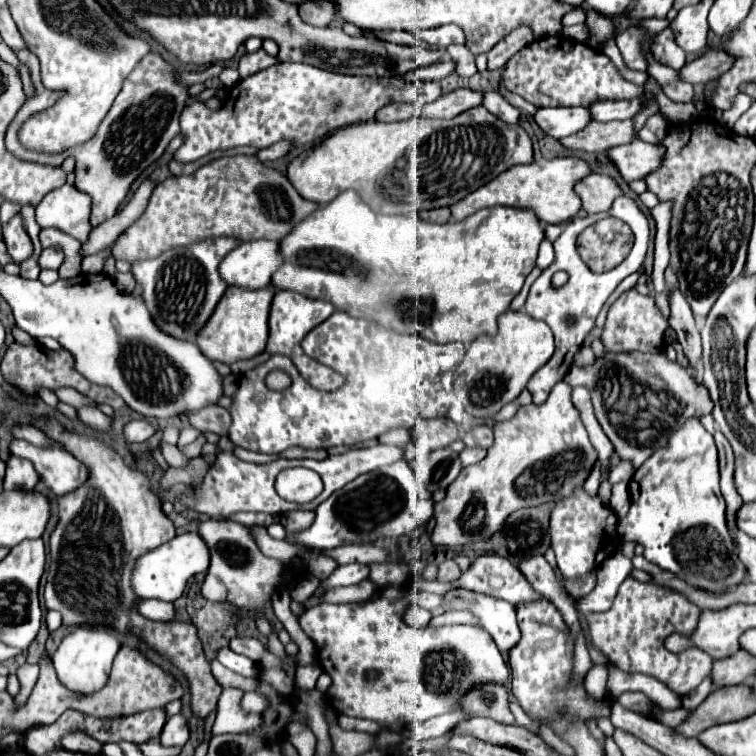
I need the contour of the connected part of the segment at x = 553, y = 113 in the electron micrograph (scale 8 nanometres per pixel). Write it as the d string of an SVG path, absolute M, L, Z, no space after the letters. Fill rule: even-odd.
M568 106L568 108L538 108L534 116L536 124L554 138L566 138L570 134L576 134L578 130L584 130L586 124L590 124L590 110L582 106Z

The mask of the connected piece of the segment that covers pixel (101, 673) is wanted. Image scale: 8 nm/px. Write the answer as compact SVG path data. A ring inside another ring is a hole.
M78 626L62 640L58 650L54 652L54 668L58 672L60 682L78 694L92 694L100 690L108 680L110 666L118 648L120 640L110 626Z

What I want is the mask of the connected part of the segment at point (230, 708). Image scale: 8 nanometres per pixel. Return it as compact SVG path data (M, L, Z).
M236 688L222 690L222 696L216 708L218 712L216 722L212 726L212 736L224 734L224 732L246 732L248 728L260 722L258 714L244 714L240 710L240 698L242 698L242 692Z

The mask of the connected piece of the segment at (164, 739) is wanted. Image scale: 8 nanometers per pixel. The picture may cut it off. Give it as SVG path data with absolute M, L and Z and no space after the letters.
M176 714L176 716L168 718L168 722L160 734L160 742L164 746L184 746L188 736L190 736L188 718L182 714Z

